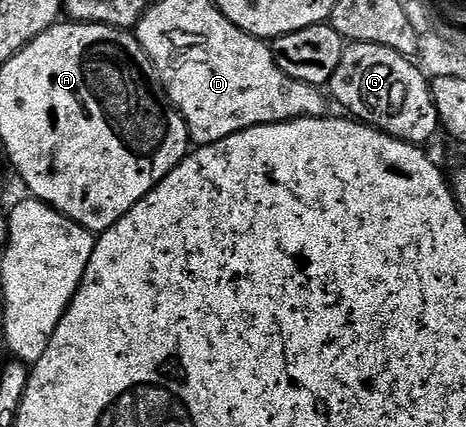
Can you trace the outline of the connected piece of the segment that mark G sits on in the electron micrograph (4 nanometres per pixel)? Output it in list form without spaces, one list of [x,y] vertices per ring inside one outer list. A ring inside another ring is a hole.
[[[350,44],[342,53],[336,74],[332,74],[328,92],[347,108],[345,111],[353,119],[409,144],[429,145],[434,131],[439,131],[430,80],[411,57],[396,54],[396,50],[375,44]]]

